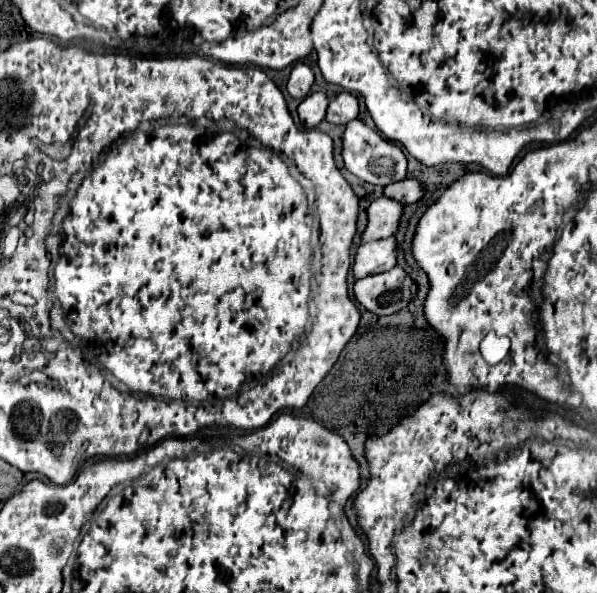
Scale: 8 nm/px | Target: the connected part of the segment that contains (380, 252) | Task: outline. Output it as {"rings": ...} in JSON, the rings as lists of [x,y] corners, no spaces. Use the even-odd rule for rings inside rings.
{"rings":[[[394,236],[386,240],[362,244],[356,252],[352,274],[356,278],[364,278],[370,274],[392,270],[396,266],[396,248],[398,248],[398,240]]]}

